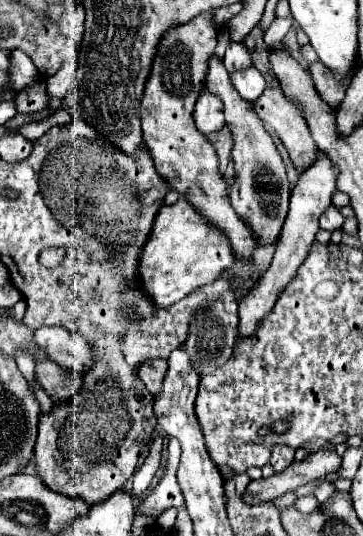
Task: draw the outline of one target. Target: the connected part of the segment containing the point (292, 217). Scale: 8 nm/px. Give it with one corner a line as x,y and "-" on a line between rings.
325,153
317,155
317,161
307,167
307,171
301,173
299,183
293,187
291,203
289,203
289,215
285,219
283,231
279,235
279,245
275,251
275,257
271,261
269,271
263,275
263,279
257,283
255,291
249,293
239,301
239,337
247,337
255,331
255,327
261,323
263,315
271,311
271,307
277,301
277,295
287,287
287,283
295,277
295,271
301,267
303,259
307,257
315,235
319,231
319,217
331,207
331,197
337,193
337,167
331,163
331,159

